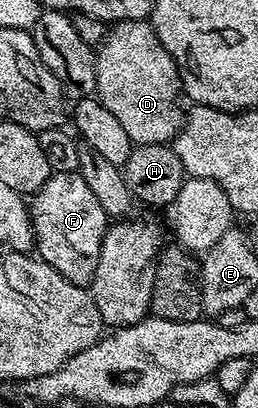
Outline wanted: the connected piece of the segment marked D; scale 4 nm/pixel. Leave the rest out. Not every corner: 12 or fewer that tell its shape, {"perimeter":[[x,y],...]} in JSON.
{"perimeter":[[147,19],[95,51],[95,90],[132,144],[181,126],[179,71]]}

